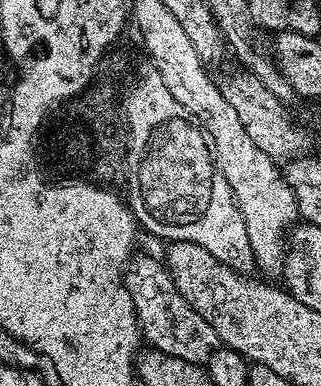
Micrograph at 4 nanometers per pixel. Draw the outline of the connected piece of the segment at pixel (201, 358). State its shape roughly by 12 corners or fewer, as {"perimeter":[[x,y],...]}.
{"perimeter":[[132,256],[123,282],[142,340],[194,365],[220,348],[166,264]]}

